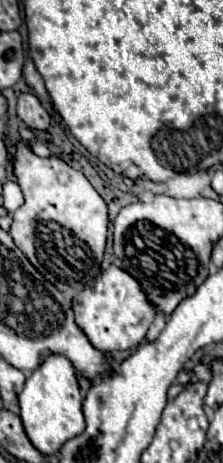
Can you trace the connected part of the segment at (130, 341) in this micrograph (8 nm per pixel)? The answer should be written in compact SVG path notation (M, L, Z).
M110 266L92 288L78 292L72 298L72 308L76 314L76 324L88 336L92 346L102 352L118 352L138 346L156 316L156 310L146 300L140 284L118 266Z

